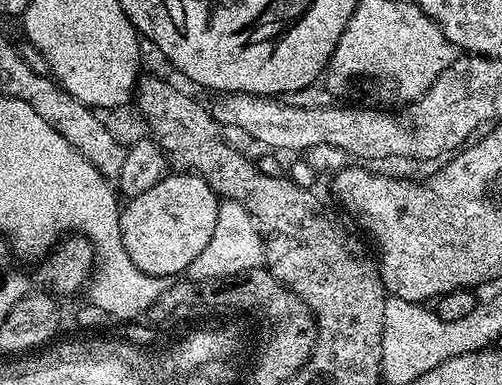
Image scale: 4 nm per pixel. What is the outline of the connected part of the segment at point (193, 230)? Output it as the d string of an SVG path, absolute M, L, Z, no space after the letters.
M187 172L169 173L154 188L146 188L146 192L127 199L120 212L120 227L122 244L126 244L130 260L150 276L175 279L183 275L202 253L202 248L210 244L220 203L221 199L206 180Z

